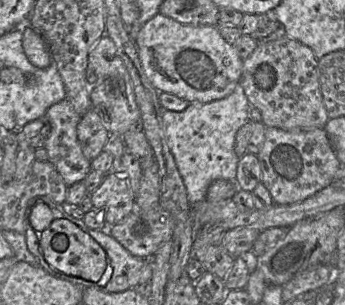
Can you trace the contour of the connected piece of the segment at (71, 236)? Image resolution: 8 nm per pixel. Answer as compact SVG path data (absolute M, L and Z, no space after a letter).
M63 218L53 219L49 226L40 233L39 246L45 262L58 276L70 275L98 282L106 269L104 249L89 234Z

